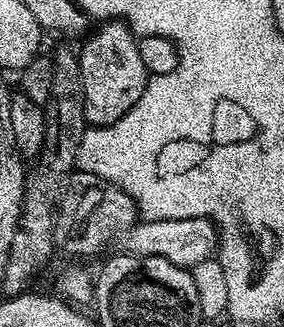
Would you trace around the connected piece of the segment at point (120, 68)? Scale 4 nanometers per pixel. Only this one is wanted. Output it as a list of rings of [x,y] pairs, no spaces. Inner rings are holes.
[[[111,19],[101,22],[97,27],[99,29],[94,34],[91,32],[81,42],[82,49],[78,53],[80,79],[84,87],[82,106],[91,126],[111,125],[116,123],[116,119],[128,115],[136,99],[144,95],[148,80],[146,58],[142,56],[139,38],[130,30],[130,26],[124,21]]]

